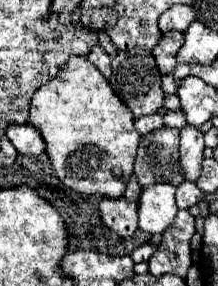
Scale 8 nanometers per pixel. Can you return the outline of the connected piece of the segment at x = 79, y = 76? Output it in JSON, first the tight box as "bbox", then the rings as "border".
{"bbox":[30,57,142,197],"border":[[[70,57],[68,65],[34,93],[30,123],[40,129],[52,167],[66,187],[106,197],[120,197],[126,191],[142,135],[134,127],[130,109],[88,57]]]}

